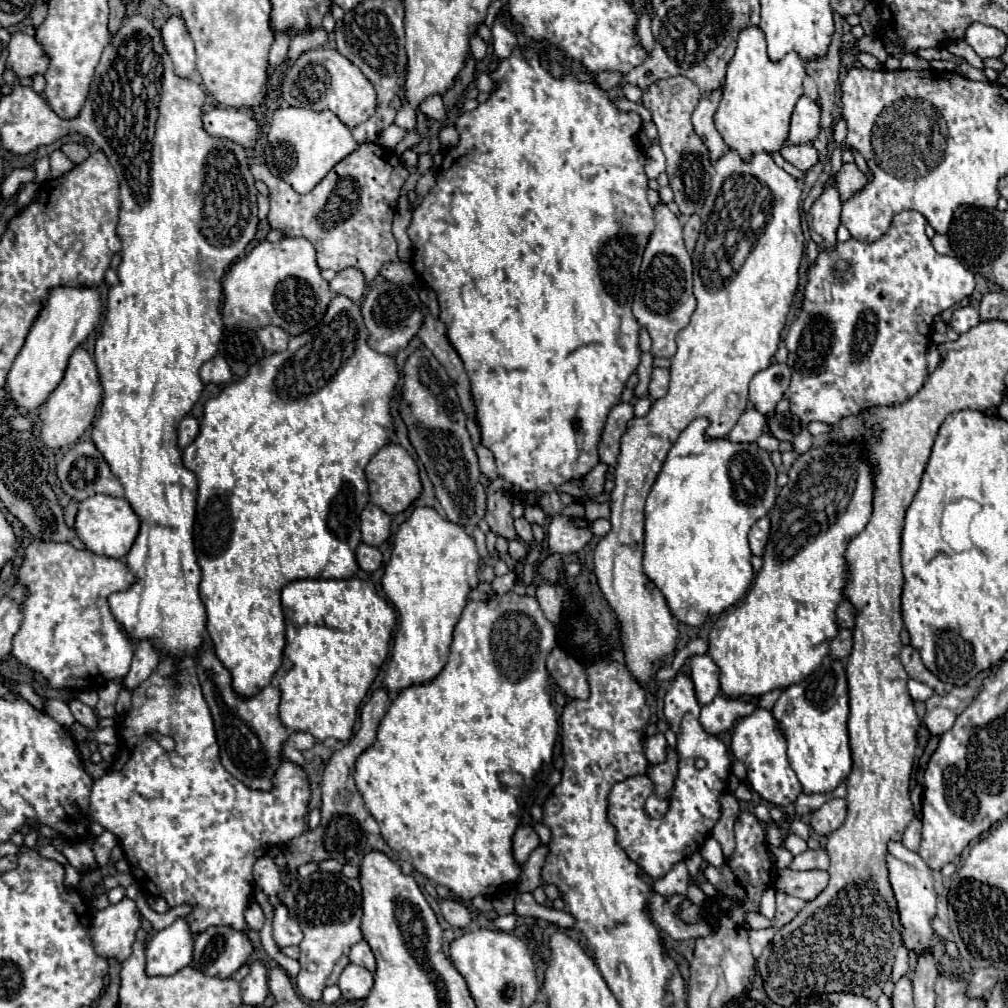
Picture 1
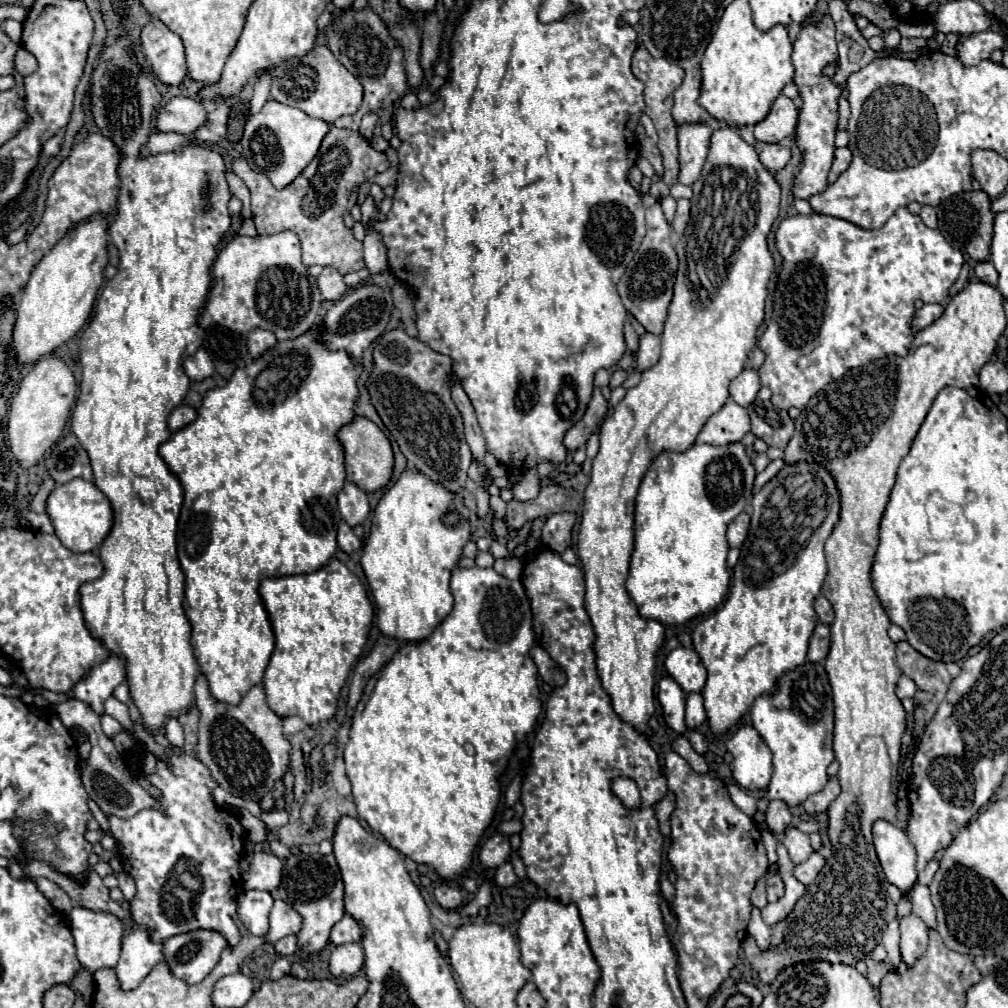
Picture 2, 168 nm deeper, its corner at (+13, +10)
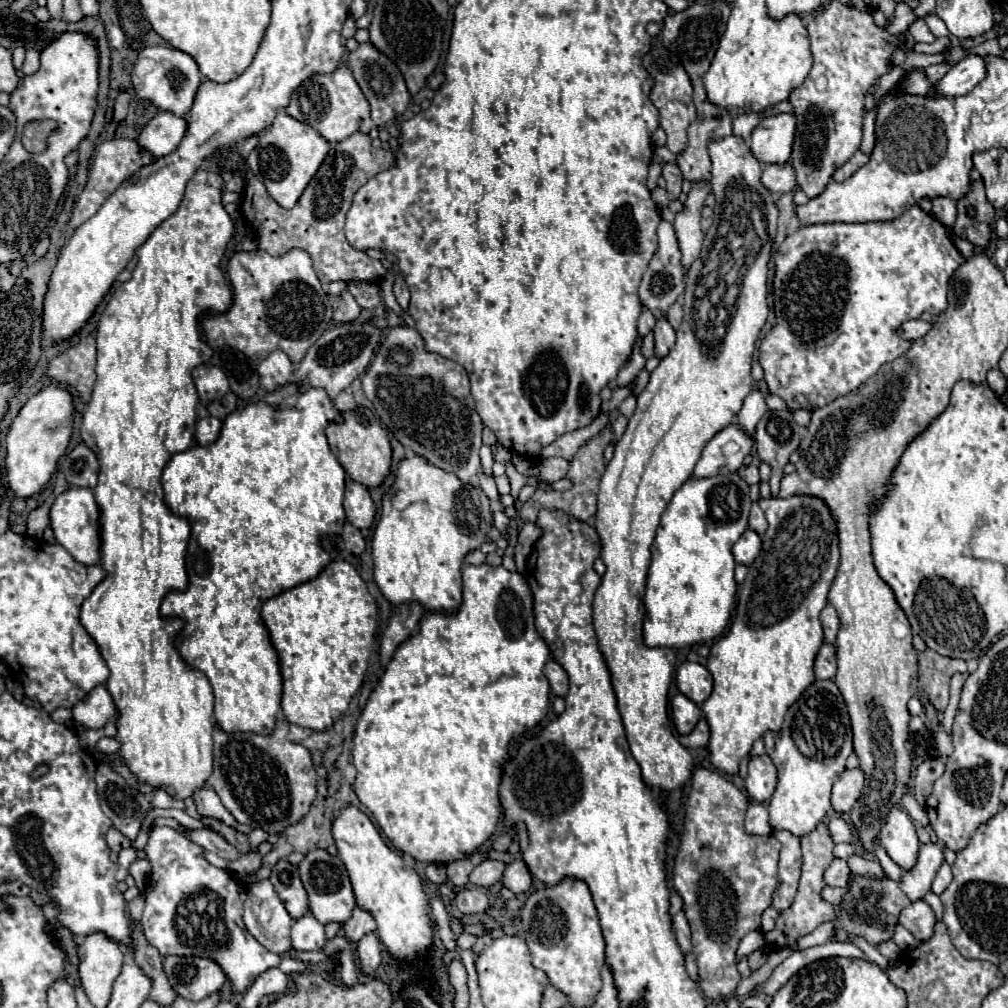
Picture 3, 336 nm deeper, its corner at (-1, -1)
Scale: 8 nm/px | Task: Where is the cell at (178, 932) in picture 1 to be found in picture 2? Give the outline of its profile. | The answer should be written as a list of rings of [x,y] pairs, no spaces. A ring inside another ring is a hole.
[[[130,930],[122,940],[122,952],[120,960],[114,966],[118,984],[122,990],[136,988],[148,972],[162,962],[162,944],[154,944],[150,940],[150,930]]]

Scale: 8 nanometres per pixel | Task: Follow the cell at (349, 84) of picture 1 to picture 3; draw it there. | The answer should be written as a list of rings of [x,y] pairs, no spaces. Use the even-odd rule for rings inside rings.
[[[340,65],[336,71],[328,75],[316,73],[310,79],[306,79],[292,93],[286,113],[298,121],[304,121],[306,125],[312,125],[330,143],[340,143],[342,139],[358,131],[360,123],[370,117],[370,105],[362,95],[362,89],[358,87],[356,79],[352,77],[352,71],[346,65]]]

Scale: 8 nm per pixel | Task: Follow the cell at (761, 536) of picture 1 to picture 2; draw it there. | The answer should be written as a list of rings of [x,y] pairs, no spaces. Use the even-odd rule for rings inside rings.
[[[746,512],[736,516],[736,520],[732,520],[732,524],[728,526],[728,532],[726,532],[730,548],[742,546],[742,542],[746,540],[746,534],[748,534],[748,526],[750,526],[750,516]]]

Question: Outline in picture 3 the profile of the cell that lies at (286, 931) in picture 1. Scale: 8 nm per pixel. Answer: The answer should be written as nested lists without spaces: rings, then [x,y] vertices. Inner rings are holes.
[[[310,913],[300,919],[294,919],[290,941],[292,941],[292,947],[298,951],[316,951],[326,943],[324,925],[320,925]]]

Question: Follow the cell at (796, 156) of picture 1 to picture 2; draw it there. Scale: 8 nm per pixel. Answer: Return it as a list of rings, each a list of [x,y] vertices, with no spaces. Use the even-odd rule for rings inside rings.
[[[764,144],[758,156],[760,156],[760,162],[764,164],[764,168],[774,174],[788,164],[790,148],[784,144]]]

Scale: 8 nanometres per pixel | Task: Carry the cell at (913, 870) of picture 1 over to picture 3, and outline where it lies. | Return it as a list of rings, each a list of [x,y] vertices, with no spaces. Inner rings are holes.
[[[892,809],[880,833],[880,843],[890,859],[904,871],[912,871],[918,861],[918,837],[912,819],[902,809]]]

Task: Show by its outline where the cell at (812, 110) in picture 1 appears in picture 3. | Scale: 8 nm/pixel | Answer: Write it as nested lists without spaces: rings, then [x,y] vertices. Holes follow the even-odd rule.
[[[788,113],[764,117],[750,137],[750,149],[760,163],[786,163],[792,155],[796,117]]]

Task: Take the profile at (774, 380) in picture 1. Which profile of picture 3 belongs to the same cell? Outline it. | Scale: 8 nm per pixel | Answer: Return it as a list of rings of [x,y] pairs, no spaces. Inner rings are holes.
[[[754,389],[746,399],[744,399],[744,405],[738,413],[738,425],[744,429],[744,431],[750,431],[754,433],[754,427],[756,423],[760,421],[760,417],[768,411],[766,407],[766,395],[760,391],[760,389]]]

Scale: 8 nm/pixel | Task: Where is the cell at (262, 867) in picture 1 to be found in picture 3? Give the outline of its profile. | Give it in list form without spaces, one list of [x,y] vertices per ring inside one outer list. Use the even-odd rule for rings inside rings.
[[[278,861],[272,867],[270,883],[274,885],[276,895],[282,899],[286,911],[290,911],[290,915],[294,919],[308,913],[308,907],[306,907],[306,891],[302,887],[298,867],[294,867],[288,861]]]

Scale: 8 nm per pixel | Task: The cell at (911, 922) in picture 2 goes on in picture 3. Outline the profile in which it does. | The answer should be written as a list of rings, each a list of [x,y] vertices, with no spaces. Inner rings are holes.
[[[916,901],[900,913],[900,925],[904,925],[918,943],[924,943],[934,935],[934,923],[934,911],[928,907],[926,901]]]

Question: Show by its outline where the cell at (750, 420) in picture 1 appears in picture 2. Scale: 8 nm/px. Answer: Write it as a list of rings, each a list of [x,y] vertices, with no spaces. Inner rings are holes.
[[[728,400],[718,414],[712,414],[704,428],[700,430],[698,444],[732,444],[740,442],[750,432],[750,418],[746,408],[738,406],[734,400]]]

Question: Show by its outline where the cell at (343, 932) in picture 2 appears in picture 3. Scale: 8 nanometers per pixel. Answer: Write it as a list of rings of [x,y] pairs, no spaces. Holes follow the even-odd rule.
[[[354,909],[352,917],[344,923],[344,937],[352,943],[358,943],[366,933],[374,933],[376,931],[376,921],[372,919],[372,915],[364,909]]]

